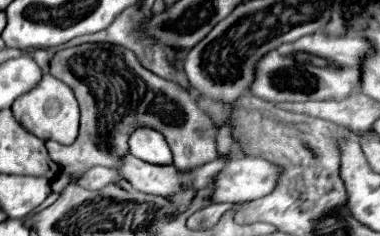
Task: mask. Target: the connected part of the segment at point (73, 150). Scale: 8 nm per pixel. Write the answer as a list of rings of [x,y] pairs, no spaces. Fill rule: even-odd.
[[[83,44],[59,50],[49,62],[49,74],[71,86],[81,104],[81,130],[71,146],[47,142],[49,156],[63,172],[81,174],[93,166],[107,166],[119,172],[123,156],[129,154],[127,140],[137,126],[157,128],[171,146],[173,156],[215,158],[219,126],[199,108],[183,86],[147,70],[135,52],[115,44]]]

